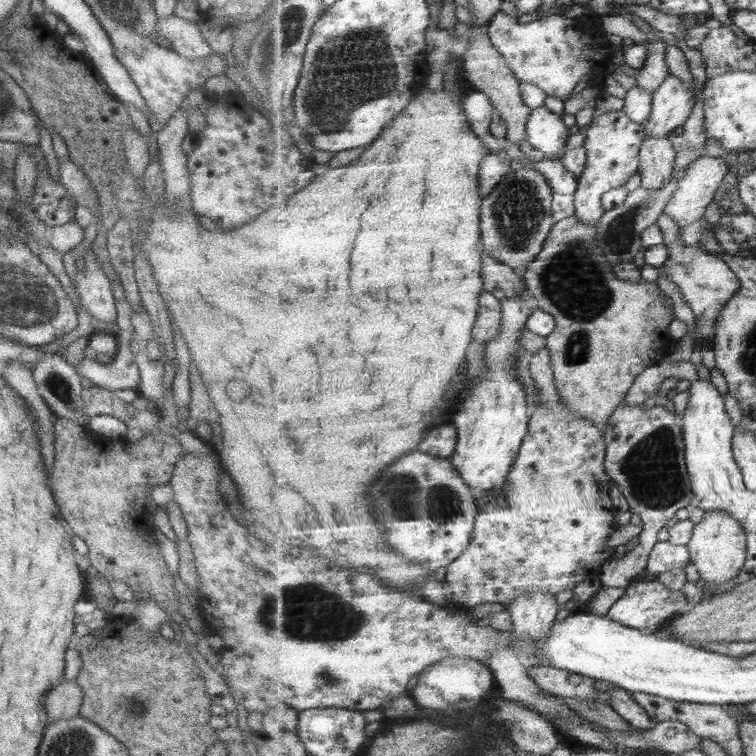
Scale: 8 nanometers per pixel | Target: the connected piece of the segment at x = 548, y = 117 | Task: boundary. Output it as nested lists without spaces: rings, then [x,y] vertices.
[[[544,105],[533,109],[528,127],[527,142],[545,154],[548,160],[561,159],[569,142],[569,128],[563,124],[562,115],[557,115]]]

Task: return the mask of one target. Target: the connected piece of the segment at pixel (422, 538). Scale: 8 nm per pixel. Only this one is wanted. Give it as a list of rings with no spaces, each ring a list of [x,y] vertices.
[[[418,450],[411,451],[409,455],[401,456],[393,468],[387,468],[377,484],[371,488],[371,496],[375,498],[377,516],[387,524],[389,528],[389,544],[397,548],[395,552],[403,555],[405,559],[417,561],[427,567],[434,574],[443,566],[448,567],[469,548],[472,542],[477,515],[479,514],[476,503],[477,494],[472,490],[457,467],[453,465],[451,458],[441,458]]]

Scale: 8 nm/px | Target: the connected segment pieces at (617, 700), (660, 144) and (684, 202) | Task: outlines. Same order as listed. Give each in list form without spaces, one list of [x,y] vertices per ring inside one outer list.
[[[616,687],[614,690],[607,692],[611,696],[612,708],[626,721],[631,727],[641,730],[651,730],[652,718],[645,711],[629,691]]]
[[[649,138],[640,150],[640,188],[659,191],[674,180],[677,152],[671,138]]]
[[[701,157],[694,164],[687,166],[680,175],[678,188],[666,207],[666,214],[675,222],[680,238],[684,240],[684,229],[687,225],[697,222],[705,216],[707,206],[714,200],[723,180],[727,177],[728,167],[725,160],[719,157]]]

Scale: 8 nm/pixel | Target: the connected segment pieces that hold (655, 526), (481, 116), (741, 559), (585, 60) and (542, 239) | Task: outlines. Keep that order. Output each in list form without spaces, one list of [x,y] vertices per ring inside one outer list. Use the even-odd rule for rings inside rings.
[[[621,403],[609,417],[604,437],[608,446],[605,468],[619,486],[632,512],[641,518],[643,528],[639,541],[628,554],[603,564],[599,579],[604,586],[627,588],[639,574],[647,572],[649,556],[658,543],[657,534],[679,510],[692,504],[694,492],[686,463],[684,432],[675,412],[668,412],[662,405],[647,409]]]
[[[476,90],[466,96],[465,110],[467,110],[467,120],[469,120],[471,128],[473,128],[473,132],[486,140],[486,143],[492,148],[493,153],[497,153],[502,146],[507,146],[504,152],[509,157],[512,153],[508,147],[508,142],[494,138],[490,129],[493,115],[498,112],[495,104],[493,104],[493,100],[485,92]]]
[[[723,510],[704,512],[702,520],[696,524],[688,544],[690,557],[705,586],[723,586],[735,580],[745,565],[748,556],[748,533],[743,524]]]
[[[499,11],[489,22],[487,31],[495,48],[507,60],[520,82],[531,82],[549,96],[556,96],[565,102],[587,75],[595,76],[598,81],[609,76],[607,66],[614,62],[613,52],[599,28],[600,22],[600,18],[591,16],[572,19],[558,14],[519,24],[517,17]],[[585,33],[595,33],[597,38],[583,42]]]
[[[512,162],[513,170],[505,176],[490,196],[482,198],[481,231],[485,254],[513,267],[523,268],[537,258],[554,228],[552,203],[554,193],[547,178],[532,166],[519,167]]]

